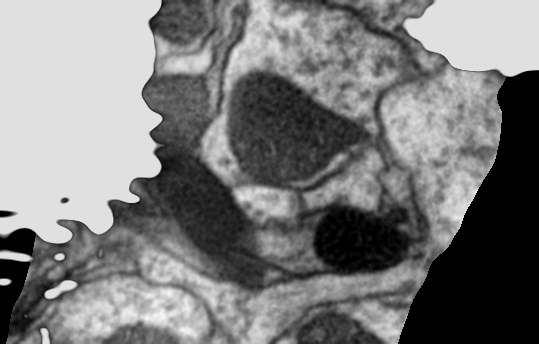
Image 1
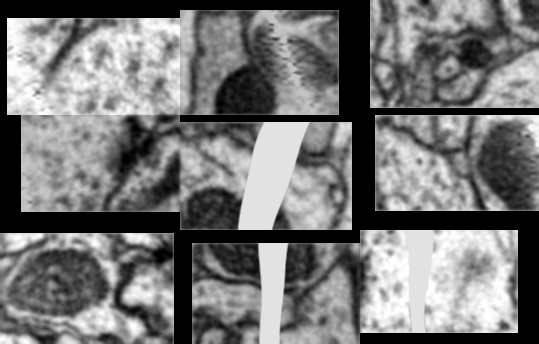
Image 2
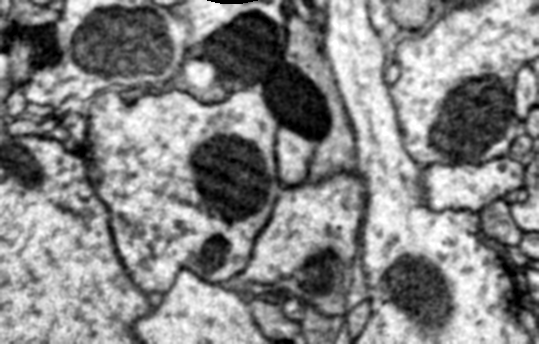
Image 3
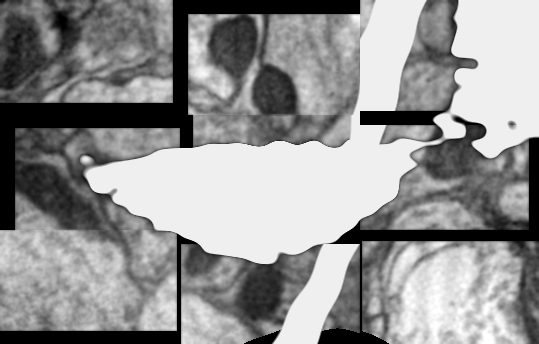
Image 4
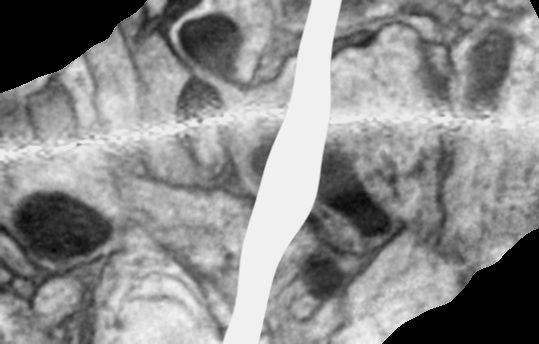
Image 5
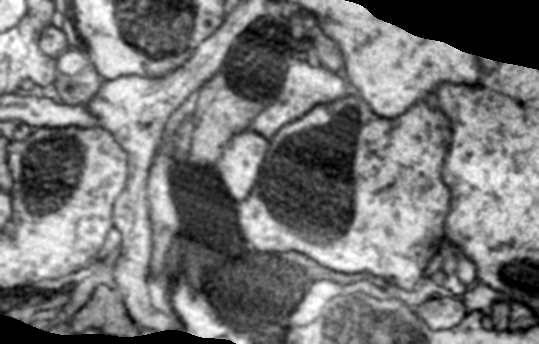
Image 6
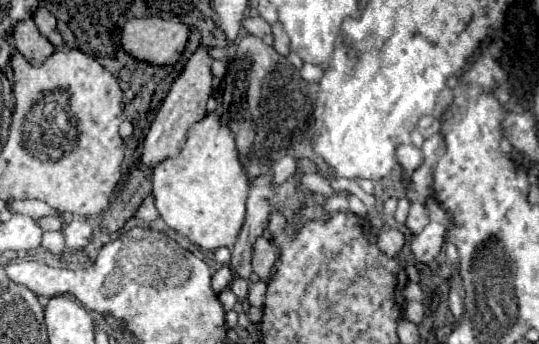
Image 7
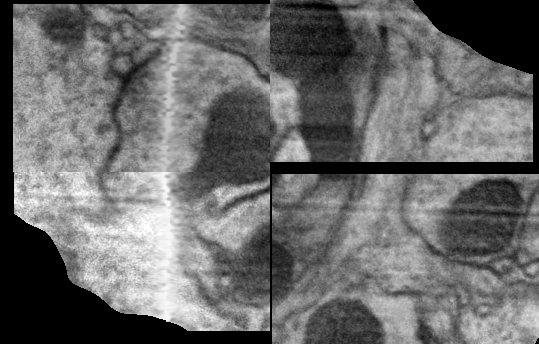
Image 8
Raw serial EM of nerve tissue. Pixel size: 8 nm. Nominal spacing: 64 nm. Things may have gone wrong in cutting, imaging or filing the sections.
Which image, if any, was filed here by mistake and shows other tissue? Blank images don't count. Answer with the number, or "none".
7

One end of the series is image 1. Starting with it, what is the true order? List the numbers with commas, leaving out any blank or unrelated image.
1, 6, 8, 3, 2, 5, 4

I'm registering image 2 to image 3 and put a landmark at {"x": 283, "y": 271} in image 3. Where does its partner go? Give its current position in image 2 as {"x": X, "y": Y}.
{"x": 469, "y": 32}

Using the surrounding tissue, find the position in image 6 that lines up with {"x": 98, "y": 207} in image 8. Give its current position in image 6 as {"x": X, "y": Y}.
{"x": 439, "y": 88}

